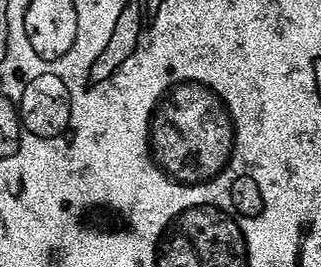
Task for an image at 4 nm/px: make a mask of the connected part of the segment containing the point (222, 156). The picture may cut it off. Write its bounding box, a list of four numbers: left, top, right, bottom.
[150,84,234,184]

